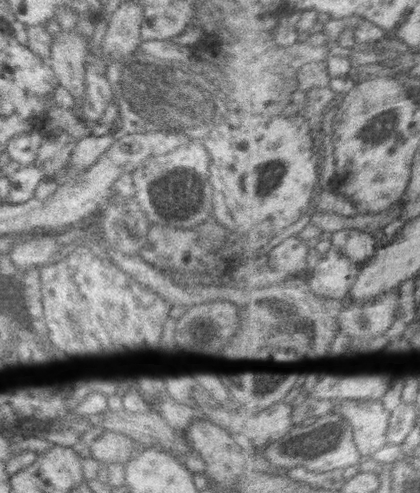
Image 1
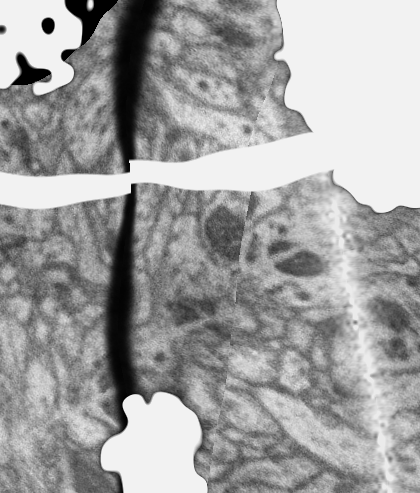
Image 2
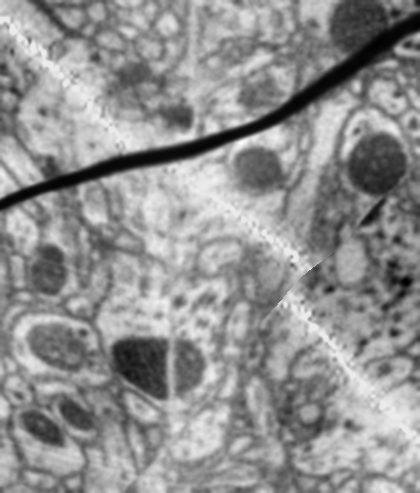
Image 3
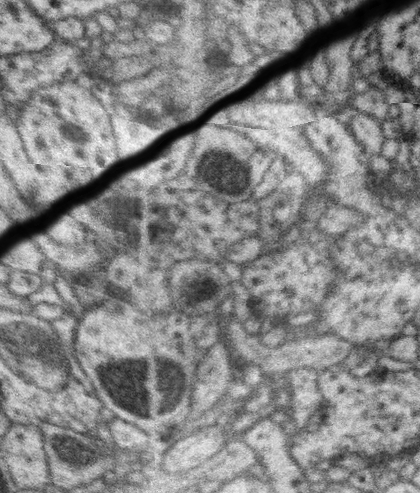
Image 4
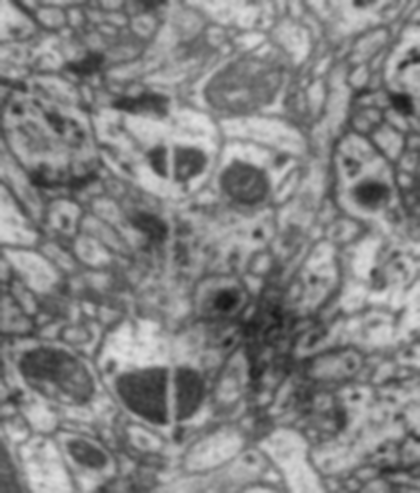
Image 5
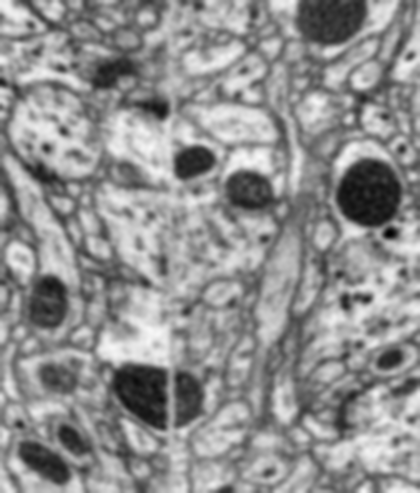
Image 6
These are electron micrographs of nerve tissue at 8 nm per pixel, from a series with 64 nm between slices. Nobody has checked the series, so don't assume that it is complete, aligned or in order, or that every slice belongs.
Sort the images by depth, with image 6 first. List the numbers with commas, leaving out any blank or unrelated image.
6, 3, 5, 4, 2, 1

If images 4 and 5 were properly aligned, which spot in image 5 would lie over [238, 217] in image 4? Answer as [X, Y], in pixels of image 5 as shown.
[256, 224]

